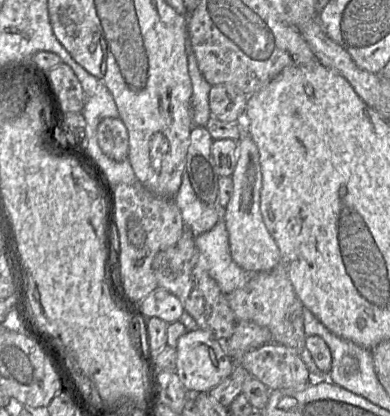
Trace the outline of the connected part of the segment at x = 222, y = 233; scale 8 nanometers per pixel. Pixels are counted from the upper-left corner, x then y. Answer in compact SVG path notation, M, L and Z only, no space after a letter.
M220 209L220 219L211 230L195 237L195 244L206 261L206 271L221 291L228 294L247 283L257 272L244 270L233 261L224 209Z

